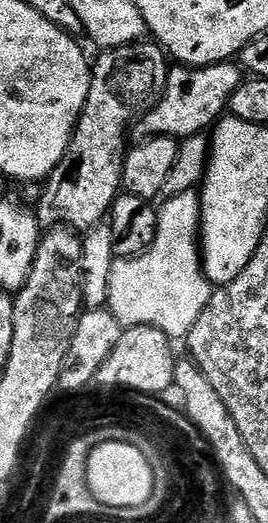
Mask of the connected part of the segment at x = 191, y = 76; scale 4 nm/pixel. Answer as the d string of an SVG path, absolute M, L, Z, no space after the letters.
M233 61L206 67L170 66L161 100L136 124L138 136L167 135L182 141L189 136L208 132L226 114L231 93L239 89L242 78L242 68Z

